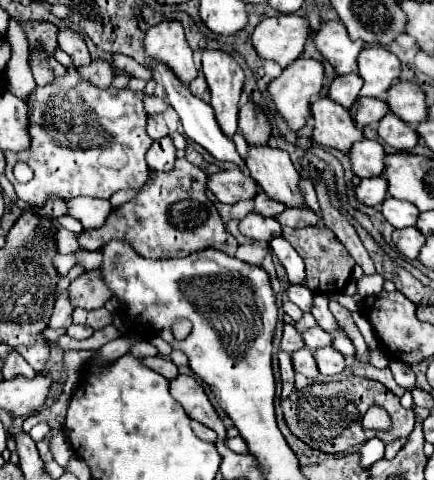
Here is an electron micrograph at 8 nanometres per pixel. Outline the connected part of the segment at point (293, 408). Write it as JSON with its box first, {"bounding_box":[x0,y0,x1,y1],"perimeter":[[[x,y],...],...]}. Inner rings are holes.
{"bounding_box":[281,375,415,453],"perimeter":[[[355,375],[343,381],[313,383],[301,391],[293,391],[287,399],[281,401],[281,407],[291,433],[297,435],[307,445],[311,445],[313,449],[319,449],[323,453],[339,453],[339,447],[353,447],[373,437],[378,437],[383,443],[391,443],[395,439],[409,437],[415,425],[415,413],[411,409],[403,409],[399,403],[399,397],[393,395],[385,385],[381,385],[379,381],[371,381],[371,379],[363,379]],[[371,405],[379,405],[387,409],[393,421],[391,431],[375,433],[375,431],[361,429],[361,419]]]}

